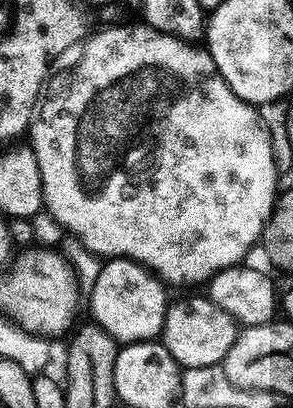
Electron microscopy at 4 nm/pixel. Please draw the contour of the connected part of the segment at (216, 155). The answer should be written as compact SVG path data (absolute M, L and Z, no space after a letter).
M139 28L140 30L100 30L87 39L83 47L84 55L80 58L80 70L72 74L72 79L65 86L60 86L52 95L41 101L38 106L38 116L33 117L30 127L30 148L34 156L40 159L40 175L42 176L42 196L46 199L46 214L49 214L54 221L66 229L72 230L71 234L84 246L87 246L91 254L109 258L129 258L135 262L143 262L146 269L151 270L161 282L172 286L200 286L203 287L209 278L214 277L222 268L230 268L233 264L240 264L245 261L248 254L248 246L257 245L258 240L264 237L264 224L272 215L274 205L274 189L272 190L272 170L274 171L274 159L272 157L272 141L264 129L264 122L258 117L257 111L249 107L248 103L240 101L238 96L230 92L230 88L224 84L216 73L216 66L211 62L207 53L202 52L201 47L196 44L185 44L181 38L169 38L168 35L151 28Z

